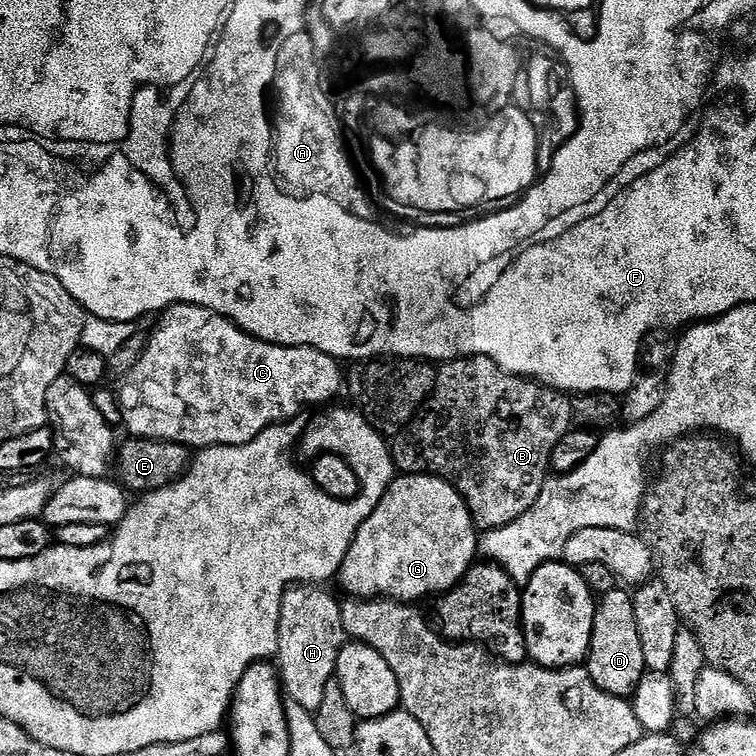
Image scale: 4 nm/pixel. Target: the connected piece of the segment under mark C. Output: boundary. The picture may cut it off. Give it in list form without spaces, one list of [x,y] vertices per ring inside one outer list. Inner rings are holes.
[[[197,304],[165,308],[159,320],[160,325],[148,336],[141,360],[123,377],[124,385],[118,388],[123,427],[128,427],[136,438],[178,442],[190,450],[216,448],[220,444],[238,446],[258,438],[272,424],[291,421],[304,407],[334,399],[340,392],[340,383],[346,380],[340,373],[341,361],[330,354],[313,348],[267,344],[243,332],[234,321]]]

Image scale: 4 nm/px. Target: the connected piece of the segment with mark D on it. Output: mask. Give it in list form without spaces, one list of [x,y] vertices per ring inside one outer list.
[[[615,590],[599,597],[586,667],[588,677],[606,694],[632,698],[644,677],[646,660],[643,658],[638,623],[635,622],[633,597],[621,591],[624,590]]]

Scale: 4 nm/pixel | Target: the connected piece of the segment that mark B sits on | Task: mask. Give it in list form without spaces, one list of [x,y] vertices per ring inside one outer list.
[[[465,356],[459,360],[450,360],[437,371],[436,388],[428,399],[428,403],[421,408],[415,420],[395,437],[396,444],[394,442],[391,445],[393,462],[401,473],[409,476],[438,476],[447,484],[454,485],[460,497],[463,498],[464,505],[468,507],[468,513],[472,516],[472,522],[477,529],[489,532],[495,528],[510,526],[510,522],[522,518],[522,514],[526,514],[526,510],[530,510],[530,506],[538,502],[538,494],[542,494],[542,486],[550,476],[549,464],[554,446],[567,432],[573,431],[572,403],[573,401],[565,393],[558,392],[554,388],[537,384],[535,380],[530,380],[527,376],[511,376],[510,373],[503,372],[493,360],[485,356]]]

